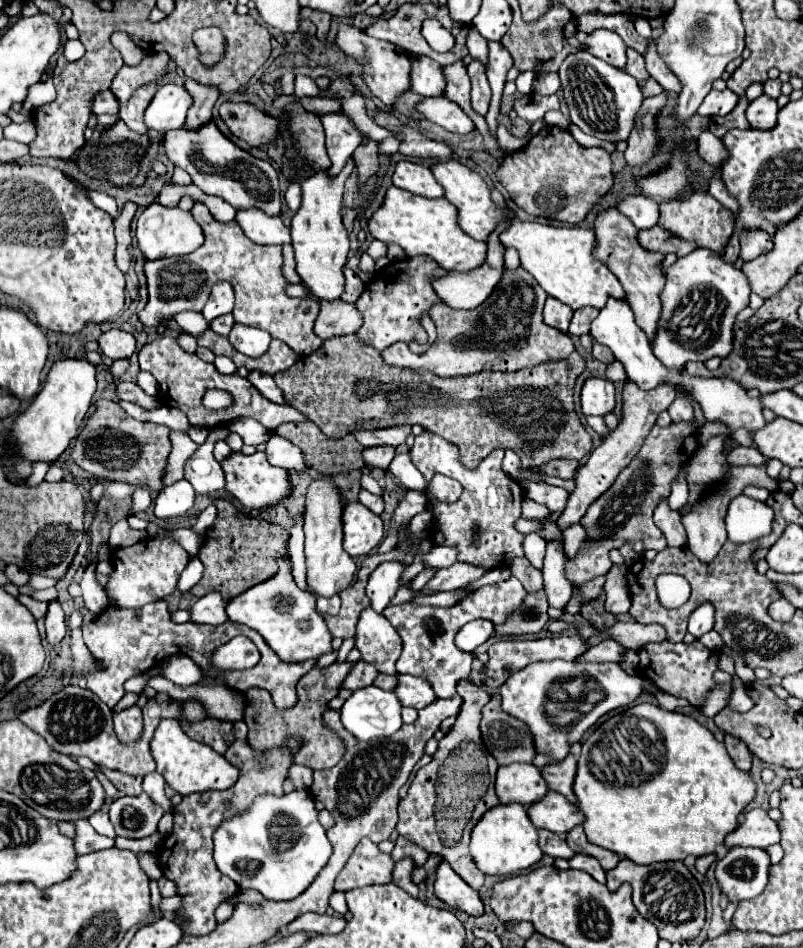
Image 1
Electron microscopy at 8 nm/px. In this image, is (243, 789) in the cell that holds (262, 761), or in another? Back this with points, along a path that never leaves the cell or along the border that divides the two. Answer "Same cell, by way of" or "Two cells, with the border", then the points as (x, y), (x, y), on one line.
Same cell, by way of (254, 775)

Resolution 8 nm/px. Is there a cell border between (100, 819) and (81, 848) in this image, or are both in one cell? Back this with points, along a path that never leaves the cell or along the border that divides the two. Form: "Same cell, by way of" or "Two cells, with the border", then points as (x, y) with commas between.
Two cells, with the border (87, 819), (98, 834), (115, 839)

